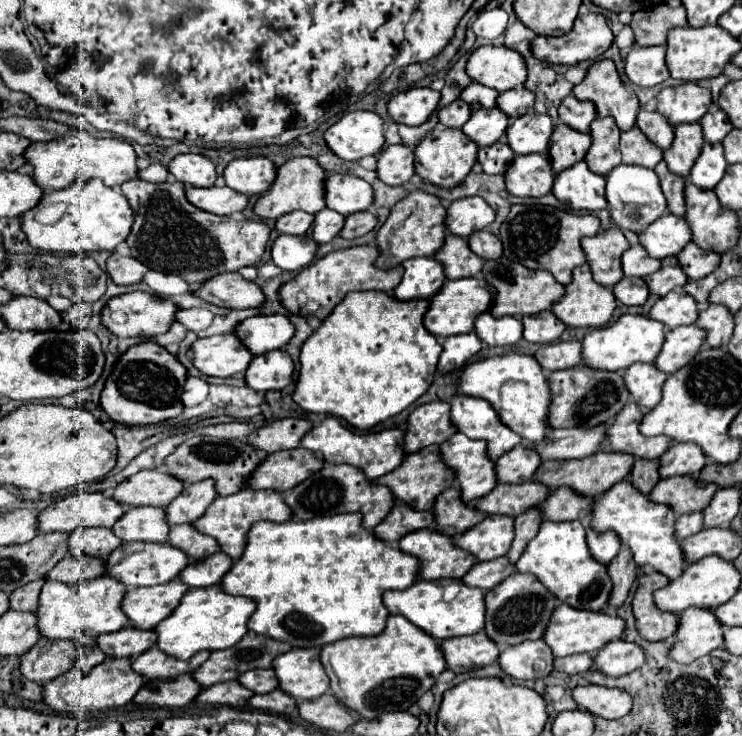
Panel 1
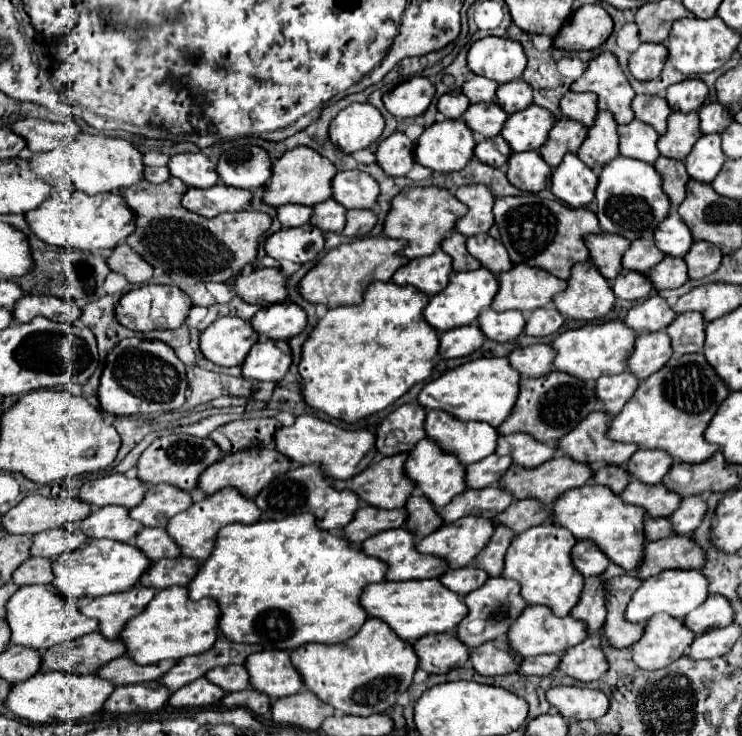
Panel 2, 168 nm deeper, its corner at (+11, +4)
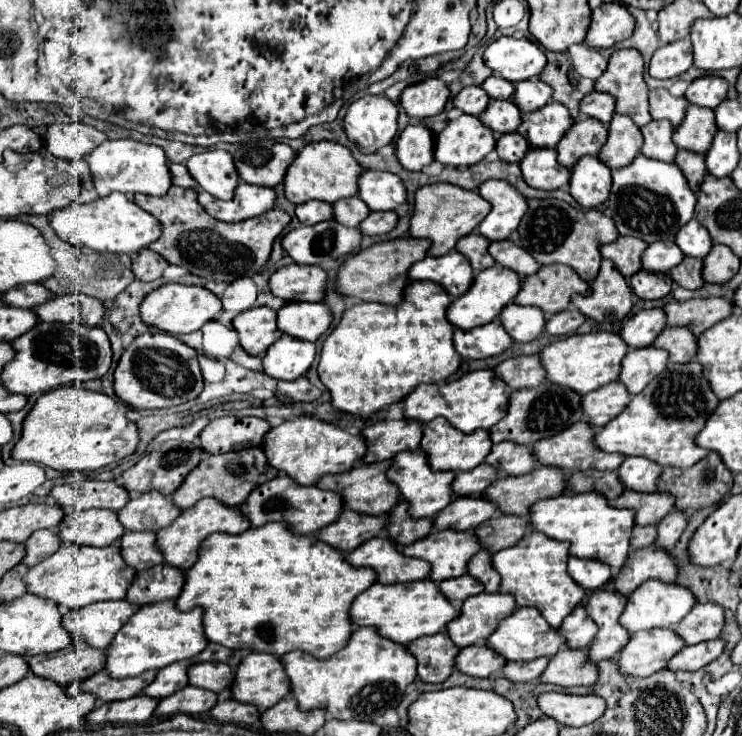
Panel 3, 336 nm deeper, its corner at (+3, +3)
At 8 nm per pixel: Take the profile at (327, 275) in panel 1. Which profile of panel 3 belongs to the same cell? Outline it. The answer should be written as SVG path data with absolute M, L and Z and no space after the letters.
M402 237L392 241L376 243L368 249L362 249L348 257L348 261L340 267L338 273L338 289L342 295L358 297L362 301L376 301L386 305L398 305L404 299L404 289L410 283L408 269L424 259L428 255L432 241L428 239L414 239L414 237Z

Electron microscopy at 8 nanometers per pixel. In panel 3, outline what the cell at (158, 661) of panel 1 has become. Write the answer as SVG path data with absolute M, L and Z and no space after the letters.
M104 671L84 679L84 681L76 681L72 685L68 685L68 693L72 697L76 697L78 693L92 693L98 697L98 703L110 703L110 701L122 701L128 697L134 697L140 693L140 689L144 689L146 685L150 685L156 677L156 671L148 671L142 673L140 677L128 677L128 679L112 679L108 677Z

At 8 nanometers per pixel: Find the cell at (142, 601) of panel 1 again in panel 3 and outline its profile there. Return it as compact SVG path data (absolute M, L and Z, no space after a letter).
M102 601L78 611L62 615L62 627L76 639L92 645L94 649L106 649L118 629L134 615L138 605L122 601Z

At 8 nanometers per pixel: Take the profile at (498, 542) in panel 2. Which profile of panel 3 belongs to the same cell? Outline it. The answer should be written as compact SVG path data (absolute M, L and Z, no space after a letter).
M486 549L476 553L476 557L472 557L468 561L468 573L484 585L486 593L496 593L498 591L500 575L494 571L494 567L490 563L490 553Z

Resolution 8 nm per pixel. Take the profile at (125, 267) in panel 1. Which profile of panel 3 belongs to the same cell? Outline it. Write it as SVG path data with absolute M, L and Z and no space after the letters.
M144 249L138 253L138 257L132 261L132 271L136 275L136 279L140 281L154 281L162 277L162 271L168 267L170 263L164 261L164 257L160 257L158 253Z

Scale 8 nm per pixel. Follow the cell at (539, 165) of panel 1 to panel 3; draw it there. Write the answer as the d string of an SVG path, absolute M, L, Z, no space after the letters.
M530 149L520 161L524 181L542 191L554 191L570 181L570 169L556 161L556 149Z

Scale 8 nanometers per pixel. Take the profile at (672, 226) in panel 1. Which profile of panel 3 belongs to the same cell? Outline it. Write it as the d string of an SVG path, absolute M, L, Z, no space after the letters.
M692 219L678 231L676 245L682 249L682 253L686 257L706 257L714 243L710 239L708 229L704 229L704 225L700 225L696 219Z

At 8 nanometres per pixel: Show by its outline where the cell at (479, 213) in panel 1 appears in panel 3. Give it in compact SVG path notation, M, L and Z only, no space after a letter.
M496 179L484 181L478 187L478 193L492 205L492 211L478 225L478 231L490 241L508 239L510 233L520 225L528 209L528 199L514 185L508 185L508 181Z

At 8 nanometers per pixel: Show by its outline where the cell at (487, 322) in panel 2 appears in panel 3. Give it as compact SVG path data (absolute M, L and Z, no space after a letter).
M510 303L504 307L504 313L500 313L500 323L514 341L528 343L534 341L544 331L546 317L536 307L522 307Z

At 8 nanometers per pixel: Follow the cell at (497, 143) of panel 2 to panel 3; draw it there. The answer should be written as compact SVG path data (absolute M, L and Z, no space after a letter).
M516 131L508 133L508 135L500 135L498 143L496 143L498 157L502 161L508 161L508 163L518 163L528 149L530 149L528 141L520 133L516 133Z

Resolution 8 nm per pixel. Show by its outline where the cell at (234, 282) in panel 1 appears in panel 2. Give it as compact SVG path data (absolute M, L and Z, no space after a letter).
M256 268L252 274L238 274L228 282L238 298L248 304L274 304L286 300L286 276L278 268Z

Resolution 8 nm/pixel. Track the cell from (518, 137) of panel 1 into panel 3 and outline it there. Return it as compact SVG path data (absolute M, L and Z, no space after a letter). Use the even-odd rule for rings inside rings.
M550 101L536 113L524 115L518 133L526 137L530 147L556 147L558 141L572 127L572 123L574 119L570 117L568 109L564 109L564 105L556 101ZM538 115L542 117L540 121L536 119Z

